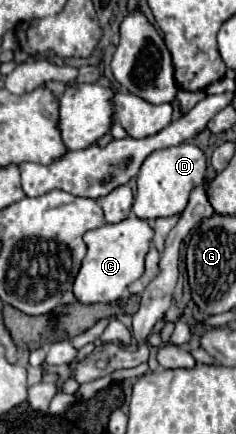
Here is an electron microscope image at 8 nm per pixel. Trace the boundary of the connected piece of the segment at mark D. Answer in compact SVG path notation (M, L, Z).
M188 142L152 152L144 160L138 172L138 190L136 190L132 212L144 220L156 220L156 218L180 214L188 204L190 192L204 182L206 168L208 166L206 166L204 152Z

